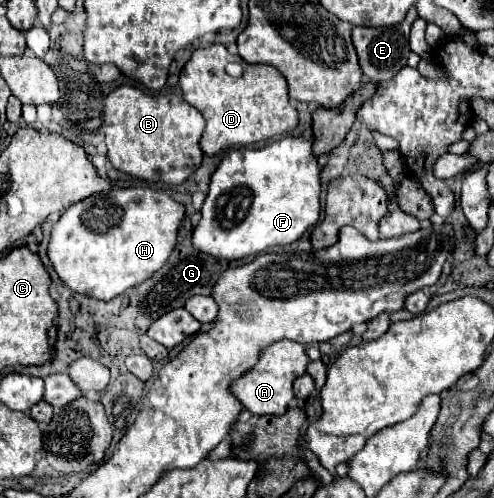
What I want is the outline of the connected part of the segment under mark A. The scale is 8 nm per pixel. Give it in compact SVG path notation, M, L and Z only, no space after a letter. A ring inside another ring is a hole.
M276 341L260 351L260 357L252 369L244 373L244 377L238 381L232 381L230 393L242 403L244 409L248 409L252 415L282 415L288 409L288 403L294 399L292 383L296 377L306 373L308 365L306 347L294 341Z

